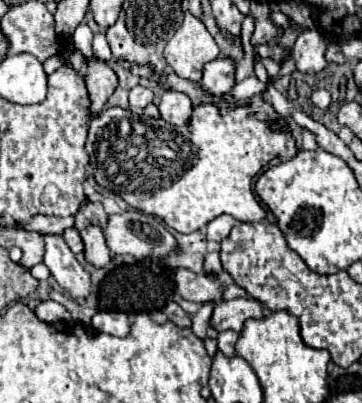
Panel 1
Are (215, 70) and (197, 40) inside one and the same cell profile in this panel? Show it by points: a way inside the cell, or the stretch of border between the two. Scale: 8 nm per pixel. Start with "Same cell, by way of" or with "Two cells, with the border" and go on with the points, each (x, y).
Two cells, with the border (199, 83), (202, 80), (205, 64), (207, 62), (211, 62), (211, 60), (220, 57)

